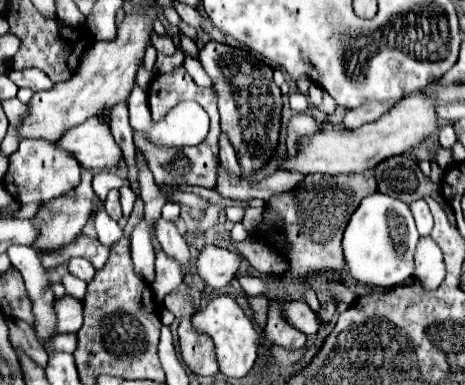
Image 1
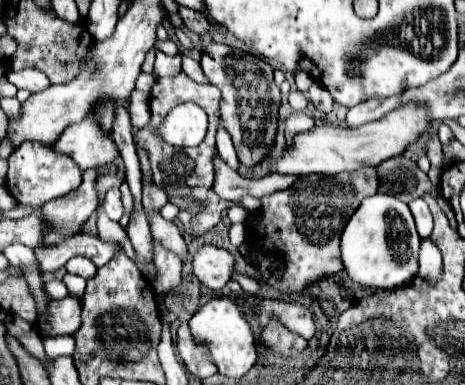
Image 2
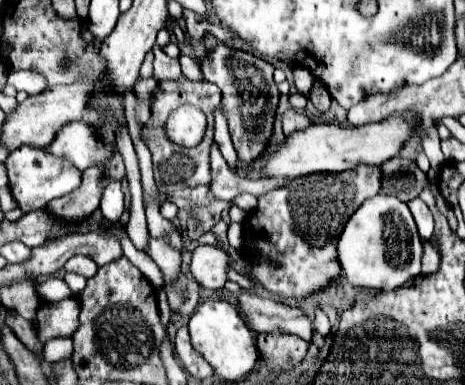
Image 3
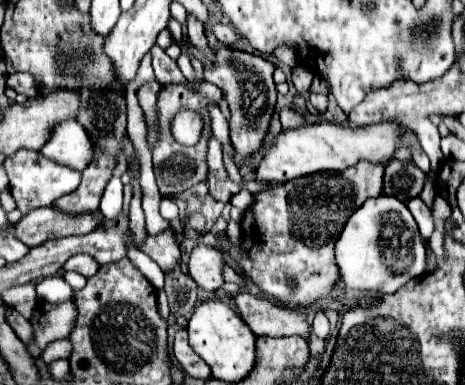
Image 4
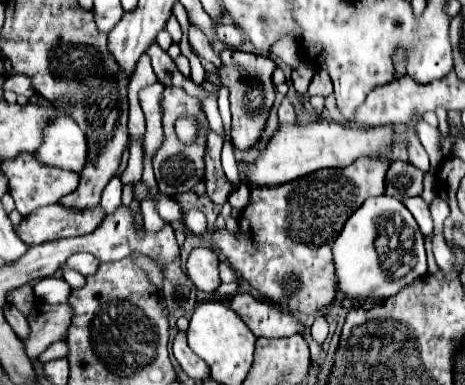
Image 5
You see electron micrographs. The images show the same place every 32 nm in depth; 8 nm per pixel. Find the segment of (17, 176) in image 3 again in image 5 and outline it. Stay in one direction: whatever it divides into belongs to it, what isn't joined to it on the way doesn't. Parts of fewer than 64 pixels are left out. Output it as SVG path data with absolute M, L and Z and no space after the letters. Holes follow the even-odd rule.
M22 152L18 154L14 160L8 160L2 164L2 172L8 178L8 192L16 202L16 210L22 216L32 214L36 208L40 206L48 206L48 204L56 204L60 198L64 198L66 194L74 192L78 186L80 176L76 172L70 170L60 170L60 168L50 168L50 166L42 166L38 164L38 160L34 158L34 154Z

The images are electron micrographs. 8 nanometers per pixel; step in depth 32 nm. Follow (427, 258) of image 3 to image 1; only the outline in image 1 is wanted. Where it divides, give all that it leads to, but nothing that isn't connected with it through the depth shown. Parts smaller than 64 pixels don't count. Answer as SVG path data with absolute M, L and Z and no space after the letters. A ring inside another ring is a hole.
M430 236L420 238L414 262L413 278L420 280L424 286L438 288L440 282L445 278L446 269L443 254L438 250L438 244Z

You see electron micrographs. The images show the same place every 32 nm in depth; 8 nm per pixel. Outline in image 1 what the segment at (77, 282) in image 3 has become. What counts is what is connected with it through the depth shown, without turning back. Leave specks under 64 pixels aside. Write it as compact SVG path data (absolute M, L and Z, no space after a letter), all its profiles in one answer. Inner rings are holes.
M66 274L66 276L62 278L62 284L64 284L64 288L66 288L66 292L68 292L70 296L74 296L74 298L78 298L78 300L84 298L84 294L86 294L86 282L82 282L80 278L76 278L76 276L72 276L72 274Z

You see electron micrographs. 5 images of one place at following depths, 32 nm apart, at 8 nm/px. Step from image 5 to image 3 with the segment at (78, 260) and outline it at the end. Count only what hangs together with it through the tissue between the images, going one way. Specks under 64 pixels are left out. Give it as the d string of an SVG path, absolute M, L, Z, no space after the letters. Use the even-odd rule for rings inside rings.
M72 256L68 262L66 262L66 272L76 272L76 274L80 274L80 276L84 276L84 278L90 278L92 274L96 274L96 270L98 270L98 266L96 266L96 262L92 260L92 258L88 258L88 256Z

